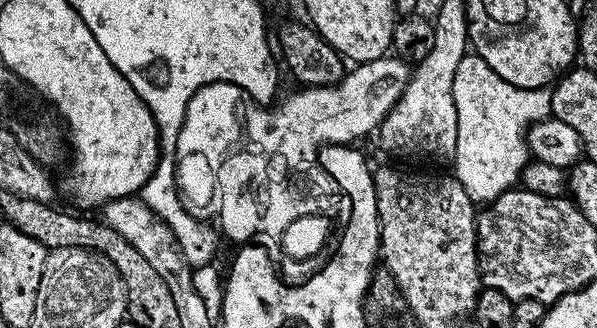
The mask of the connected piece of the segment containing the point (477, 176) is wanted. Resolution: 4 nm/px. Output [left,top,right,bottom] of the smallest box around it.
[452,54,568,206]

